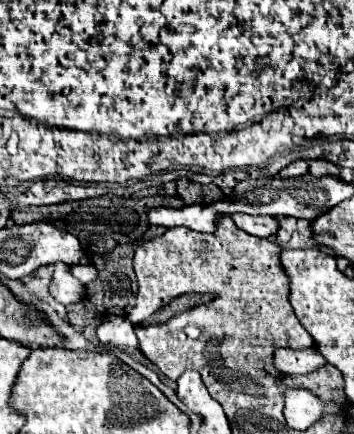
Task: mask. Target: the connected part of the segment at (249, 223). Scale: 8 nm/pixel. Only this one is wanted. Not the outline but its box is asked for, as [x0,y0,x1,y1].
[232,215,278,237]

